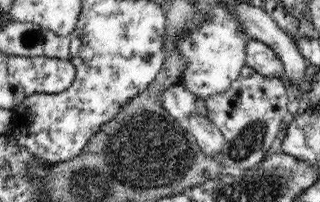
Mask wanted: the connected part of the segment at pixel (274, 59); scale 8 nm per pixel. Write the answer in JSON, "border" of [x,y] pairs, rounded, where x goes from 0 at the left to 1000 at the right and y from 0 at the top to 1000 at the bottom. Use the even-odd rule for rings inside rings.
{"border":[[[794,193],[766,218],[766,317],[825,376],[869,381],[888,347],[888,312],[856,243]]]}

